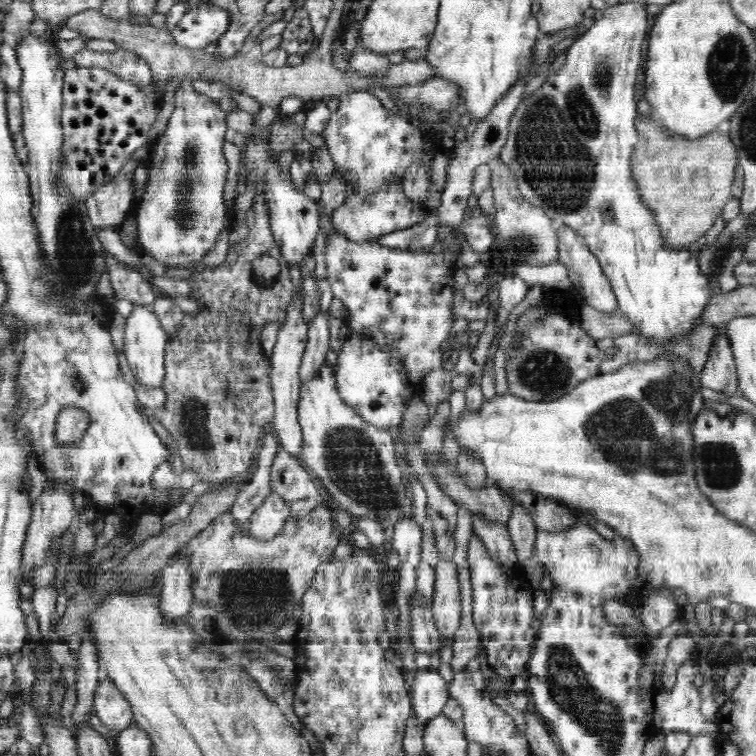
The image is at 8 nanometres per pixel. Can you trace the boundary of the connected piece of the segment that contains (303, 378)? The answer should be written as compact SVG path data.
M320 314L314 320L307 324L308 340L307 346L300 364L300 386L313 376L323 367L326 361L327 352L329 351L331 330L329 326L329 316Z

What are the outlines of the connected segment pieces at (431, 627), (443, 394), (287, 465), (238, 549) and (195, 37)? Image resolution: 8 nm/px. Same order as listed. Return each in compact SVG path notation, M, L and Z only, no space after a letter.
M416 595L411 603L411 639L413 640L413 647L416 652L427 652L428 654L439 651L443 644L441 634L438 632L433 619L432 609L424 603L424 597L420 597L420 595Z
M434 368L426 374L420 392L426 405L437 409L444 400L449 400L453 392L452 380L455 374L455 371L447 371L443 368Z
M280 448L270 471L271 488L288 502L318 497L313 475L307 471L302 461Z
M318 504L305 516L290 515L285 520L283 529L271 541L254 538L248 531L248 523L236 527L232 513L224 513L178 549L175 558L189 561L188 570L192 571L192 592L195 600L224 612L242 632L260 630L265 634L275 634L286 621L296 619L294 608L301 604L318 566L336 560L336 546L342 539L338 538L332 524L334 513L334 510Z
M201 3L182 16L171 35L181 47L204 49L208 44L220 40L220 36L224 36L228 24L228 11Z

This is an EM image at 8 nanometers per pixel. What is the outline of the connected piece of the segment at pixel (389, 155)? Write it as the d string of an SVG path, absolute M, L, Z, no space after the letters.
M370 91L341 94L338 110L331 112L329 119L321 135L334 161L335 172L346 183L349 193L374 194L394 178L403 182L404 172L412 164L424 167L422 131L410 124L412 117L404 110L392 114Z

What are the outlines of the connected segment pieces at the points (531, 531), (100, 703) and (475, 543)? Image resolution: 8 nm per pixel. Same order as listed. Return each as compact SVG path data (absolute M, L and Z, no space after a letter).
M514 502L510 518L505 525L520 562L534 557L534 541L538 528L528 514L528 510Z
M102 677L93 698L96 715L110 730L120 732L134 724L132 706L107 677Z
M472 534L468 542L467 562L471 566L473 621L481 644L485 647L490 668L504 679L524 675L540 628L540 617L534 609L533 591L523 582L511 584L504 569L490 559L488 550L477 534Z

